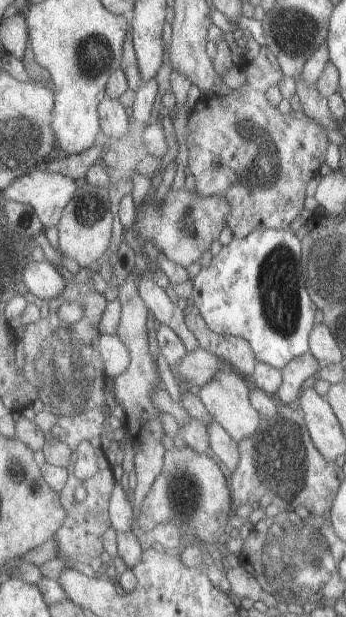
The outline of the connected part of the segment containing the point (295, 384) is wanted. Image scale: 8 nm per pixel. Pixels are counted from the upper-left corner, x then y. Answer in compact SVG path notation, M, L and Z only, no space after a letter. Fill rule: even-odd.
M307 353L301 357L295 357L291 363L287 363L281 373L283 373L283 383L275 395L275 399L279 403L289 403L289 405L297 405L297 399L301 397L301 385L305 379L309 379L311 375L317 375L319 371L319 361Z

